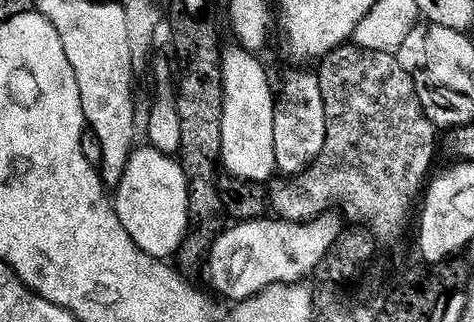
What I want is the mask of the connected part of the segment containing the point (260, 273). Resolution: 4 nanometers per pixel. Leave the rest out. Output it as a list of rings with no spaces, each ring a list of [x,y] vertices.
[[[321,214],[310,220],[283,220],[269,215],[260,216],[257,220],[238,220],[225,227],[211,244],[205,260],[204,276],[210,279],[211,286],[215,288],[213,291],[227,296],[230,302],[247,300],[273,284],[296,284],[305,281],[306,275],[325,261],[339,231],[340,223],[334,214]]]

